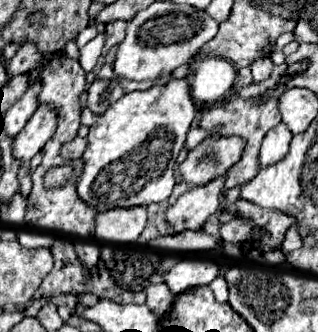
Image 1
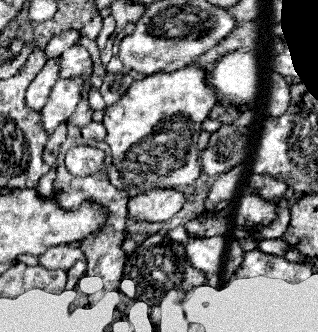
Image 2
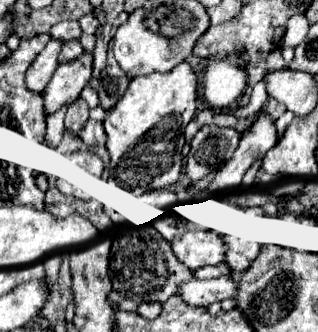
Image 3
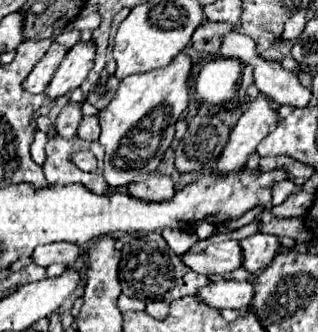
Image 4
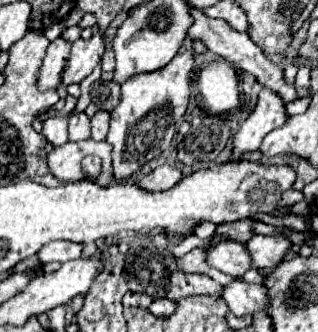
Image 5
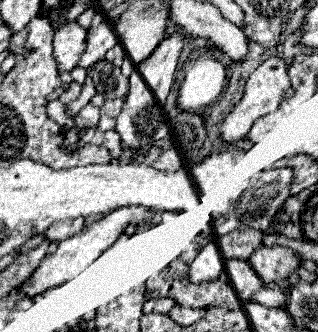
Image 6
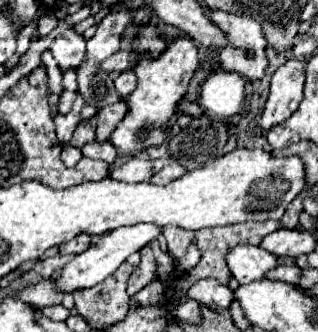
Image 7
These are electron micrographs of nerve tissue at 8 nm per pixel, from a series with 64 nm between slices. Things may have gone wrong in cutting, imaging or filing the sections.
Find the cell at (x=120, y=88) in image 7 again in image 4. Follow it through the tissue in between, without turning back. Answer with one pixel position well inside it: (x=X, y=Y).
(x=153, y=34)

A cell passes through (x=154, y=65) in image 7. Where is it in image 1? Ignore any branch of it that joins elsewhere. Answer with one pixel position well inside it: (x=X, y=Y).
(x=131, y=150)

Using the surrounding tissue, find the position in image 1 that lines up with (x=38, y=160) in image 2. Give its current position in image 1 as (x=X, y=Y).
(x=13, y=180)

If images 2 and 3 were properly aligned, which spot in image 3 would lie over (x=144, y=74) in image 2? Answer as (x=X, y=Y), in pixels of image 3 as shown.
(x=139, y=74)

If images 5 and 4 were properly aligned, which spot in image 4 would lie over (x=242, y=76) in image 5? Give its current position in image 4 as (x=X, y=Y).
(x=242, y=74)

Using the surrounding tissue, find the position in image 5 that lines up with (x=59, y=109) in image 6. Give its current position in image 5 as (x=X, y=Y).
(x=55, y=122)

